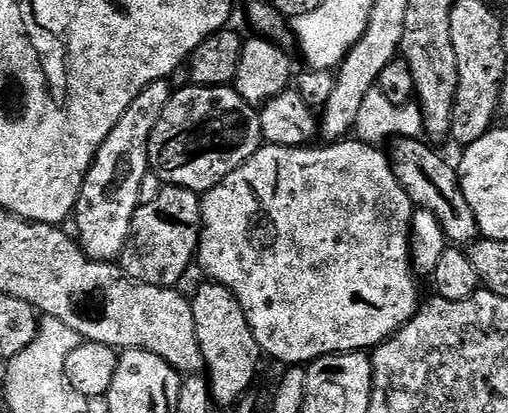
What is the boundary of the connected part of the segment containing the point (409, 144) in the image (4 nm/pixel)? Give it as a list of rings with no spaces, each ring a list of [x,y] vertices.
[[[399,138],[395,139],[391,146],[393,148],[388,155],[392,171],[402,184],[406,196],[410,196],[413,207],[434,212],[434,216],[438,216],[438,224],[442,224],[442,232],[448,237],[449,243],[464,248],[475,242],[478,237],[476,217],[474,212],[470,212],[470,204],[466,204],[466,196],[462,196],[457,169],[434,152],[432,150],[434,148],[423,139]]]

